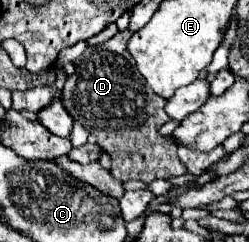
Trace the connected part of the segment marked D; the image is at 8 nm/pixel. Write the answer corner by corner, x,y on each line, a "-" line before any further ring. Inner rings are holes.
126,29
126,31
118,31
112,39
108,39
102,45
86,47
86,51
74,61
76,71
64,83
62,105
72,115
72,119
82,123
90,131
94,141
108,151
108,155
112,157
112,169
110,171
114,173
116,179
120,179
120,181
140,179
144,183
152,183
154,179
168,179
168,177
184,175
186,169
178,161
176,145
170,139
158,135
158,127
164,125
166,121
170,121
164,113
166,99
158,97
146,85
146,79
136,69
136,63
126,49
126,43
128,43
130,37
132,37
132,33

